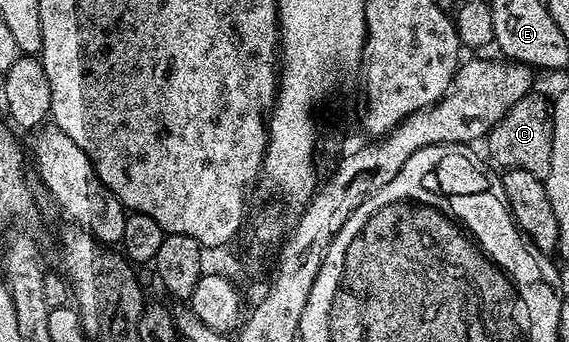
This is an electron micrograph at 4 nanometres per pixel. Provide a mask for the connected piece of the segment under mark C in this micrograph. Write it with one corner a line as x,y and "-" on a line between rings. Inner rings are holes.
538,92
525,95
490,132
485,135
487,150
494,165
509,170
533,172
533,176
546,180
553,164
553,106

